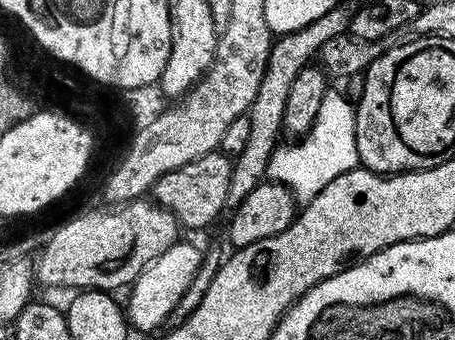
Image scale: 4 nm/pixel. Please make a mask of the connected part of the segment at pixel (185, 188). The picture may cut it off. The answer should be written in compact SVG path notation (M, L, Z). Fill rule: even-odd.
M212 152L157 180L153 198L160 206L172 210L186 229L188 226L191 230L199 230L202 226L209 225L219 213L224 212L232 176L232 159L222 152Z

